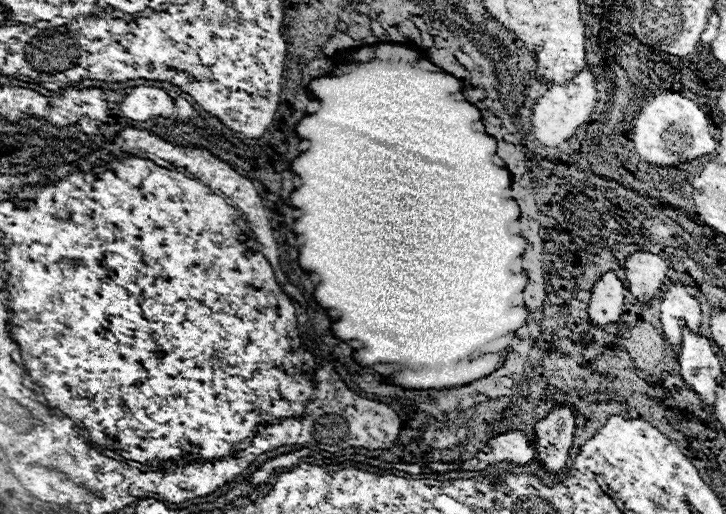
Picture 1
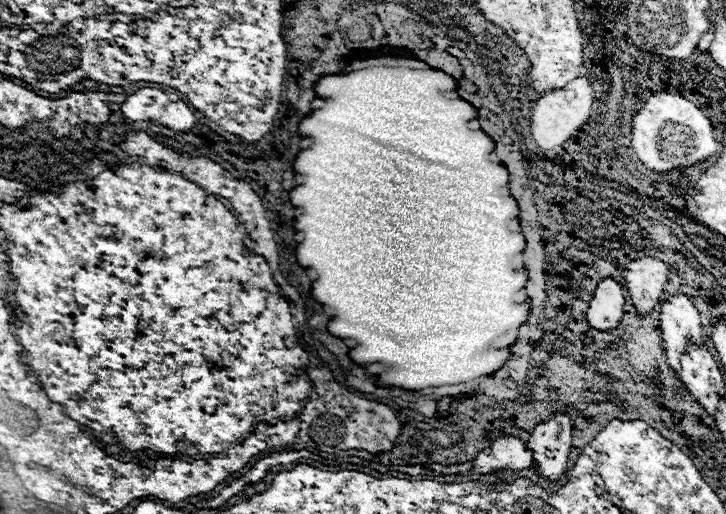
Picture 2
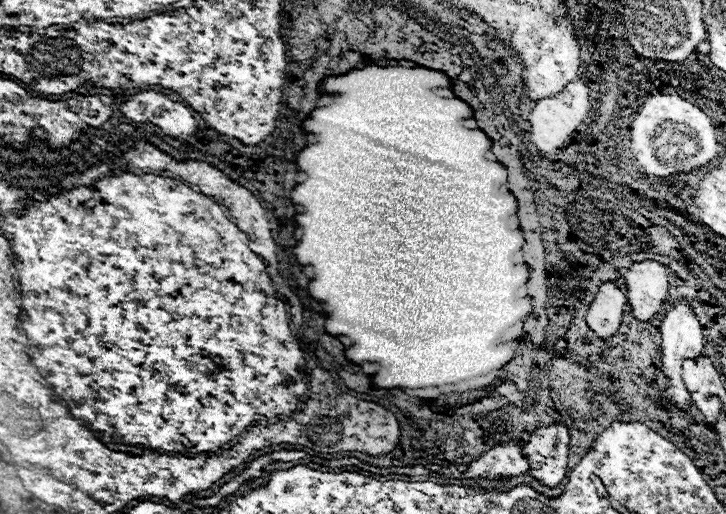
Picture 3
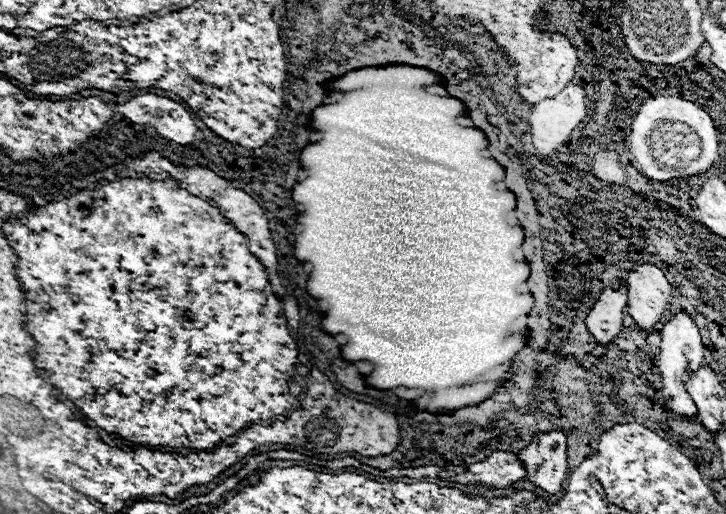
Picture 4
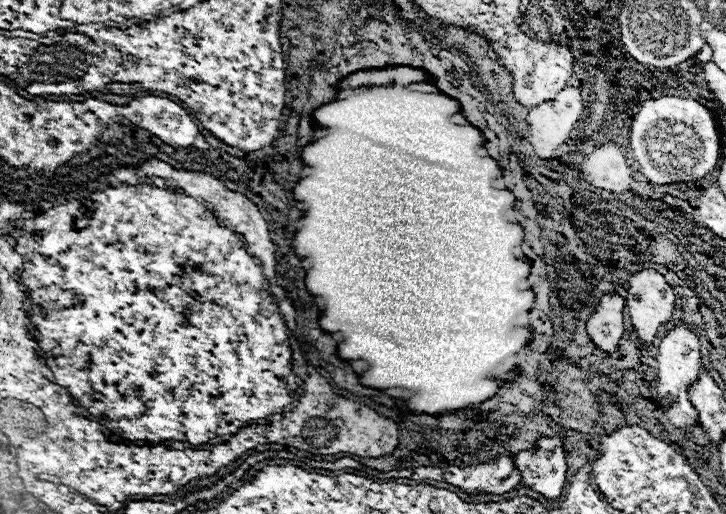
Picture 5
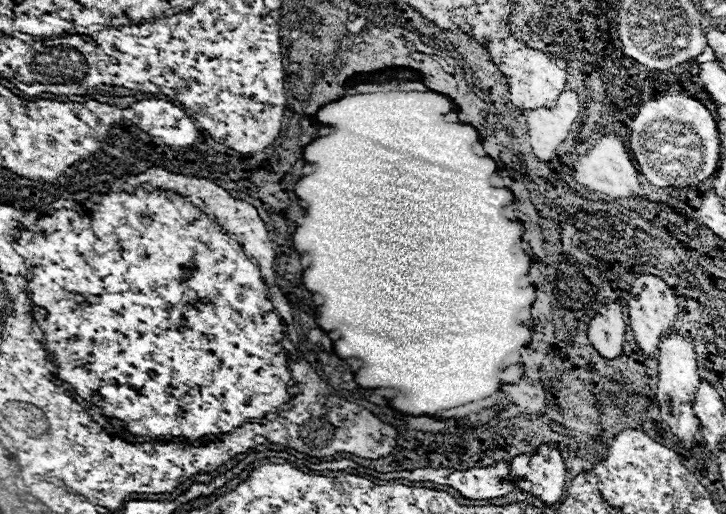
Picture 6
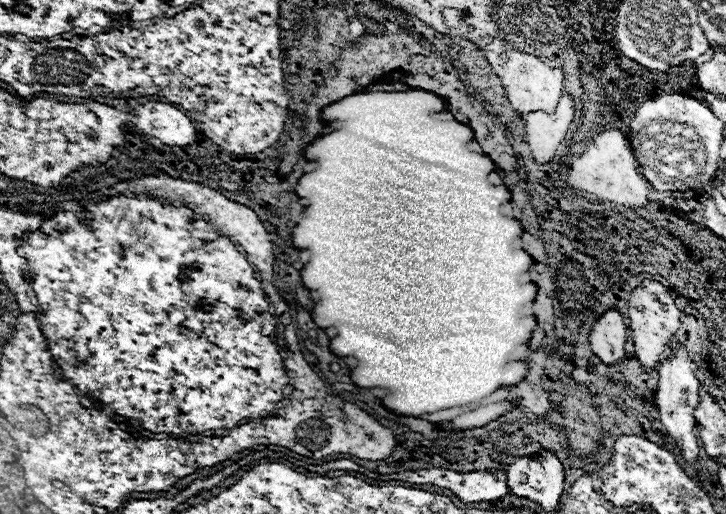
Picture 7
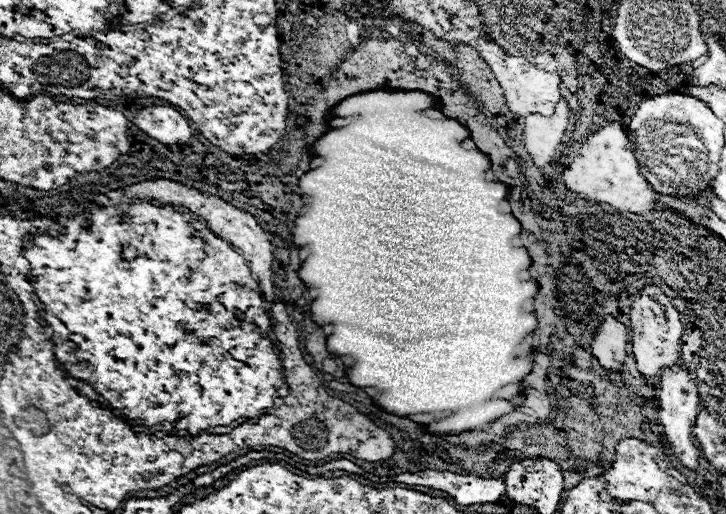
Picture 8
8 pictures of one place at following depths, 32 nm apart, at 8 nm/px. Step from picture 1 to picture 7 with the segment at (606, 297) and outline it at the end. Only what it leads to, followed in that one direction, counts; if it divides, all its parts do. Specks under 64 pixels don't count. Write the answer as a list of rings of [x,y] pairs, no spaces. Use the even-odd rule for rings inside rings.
[[[614,308],[606,310],[590,330],[590,344],[594,354],[604,364],[618,362],[624,358],[624,344],[626,344],[626,324],[622,322],[622,314]]]

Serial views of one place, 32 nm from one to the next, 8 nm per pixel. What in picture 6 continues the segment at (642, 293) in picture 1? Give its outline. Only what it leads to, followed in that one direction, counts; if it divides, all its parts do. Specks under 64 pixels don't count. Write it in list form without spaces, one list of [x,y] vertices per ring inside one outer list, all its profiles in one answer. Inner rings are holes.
[[[640,274],[634,284],[632,290],[628,292],[628,310],[630,310],[630,326],[634,330],[634,338],[640,346],[640,350],[652,358],[658,352],[658,344],[672,332],[672,326],[676,322],[676,298],[674,298],[674,290],[658,276],[654,274]]]

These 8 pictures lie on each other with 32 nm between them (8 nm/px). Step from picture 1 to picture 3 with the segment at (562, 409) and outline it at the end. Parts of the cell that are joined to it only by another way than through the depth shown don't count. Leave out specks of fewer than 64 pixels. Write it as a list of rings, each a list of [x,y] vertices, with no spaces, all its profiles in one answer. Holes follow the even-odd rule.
[[[564,420],[536,428],[524,446],[530,458],[530,474],[542,484],[554,488],[566,474],[570,434]]]

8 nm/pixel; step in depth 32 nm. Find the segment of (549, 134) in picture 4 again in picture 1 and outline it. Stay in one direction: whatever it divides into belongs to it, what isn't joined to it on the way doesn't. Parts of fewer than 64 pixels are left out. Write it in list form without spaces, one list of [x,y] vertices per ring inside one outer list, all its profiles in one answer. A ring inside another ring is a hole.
[[[586,66],[578,76],[560,86],[552,86],[550,90],[544,92],[542,98],[538,98],[532,116],[536,138],[544,146],[558,146],[560,142],[568,140],[578,126],[588,122],[590,114],[594,112],[594,106],[596,106],[596,78]]]

